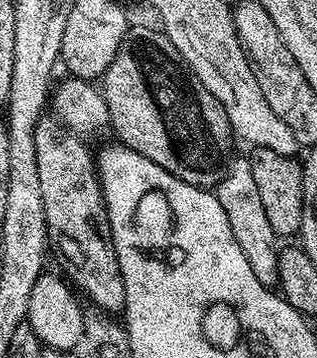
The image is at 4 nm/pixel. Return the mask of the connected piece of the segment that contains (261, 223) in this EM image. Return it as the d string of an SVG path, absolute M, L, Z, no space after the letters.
M235 155L231 159L226 169L226 175L216 185L216 195L220 206L224 206L224 214L232 226L232 234L236 237L236 243L240 245L244 258L248 258L248 266L252 266L256 278L260 278L260 282L264 285L277 285L280 237L274 233L272 225L268 223L268 217L264 215L260 193L258 193L256 182L252 178L252 166L245 155Z

